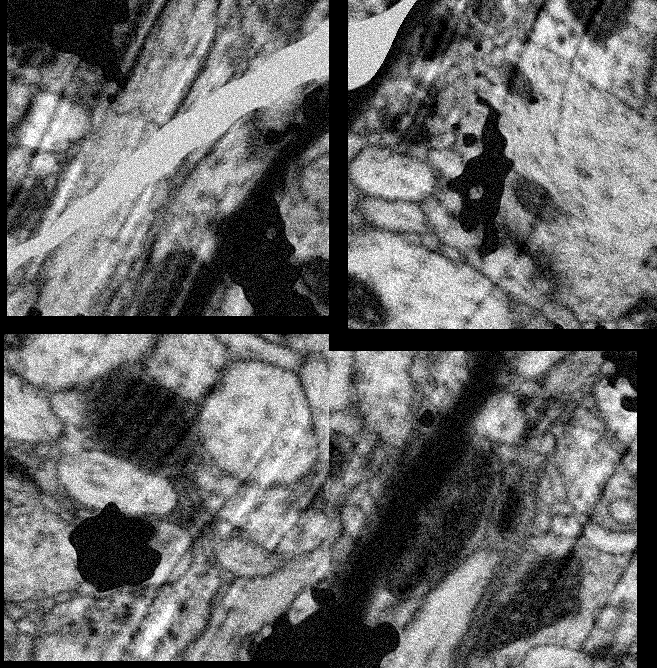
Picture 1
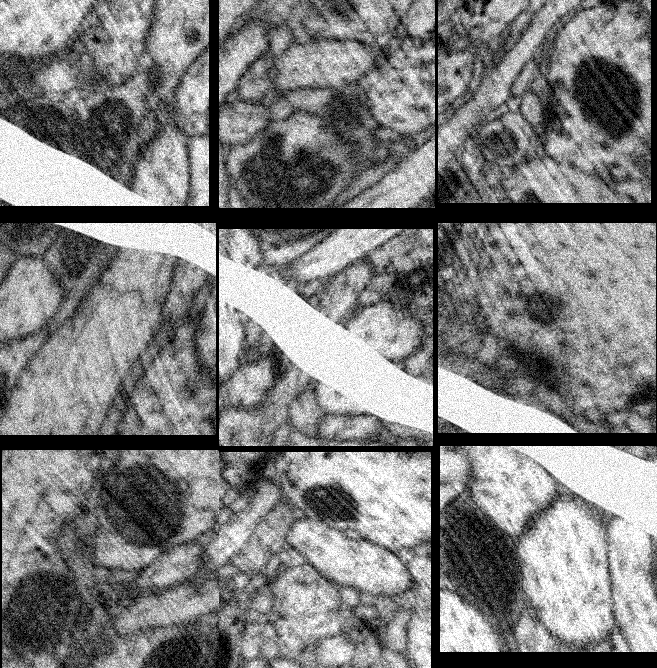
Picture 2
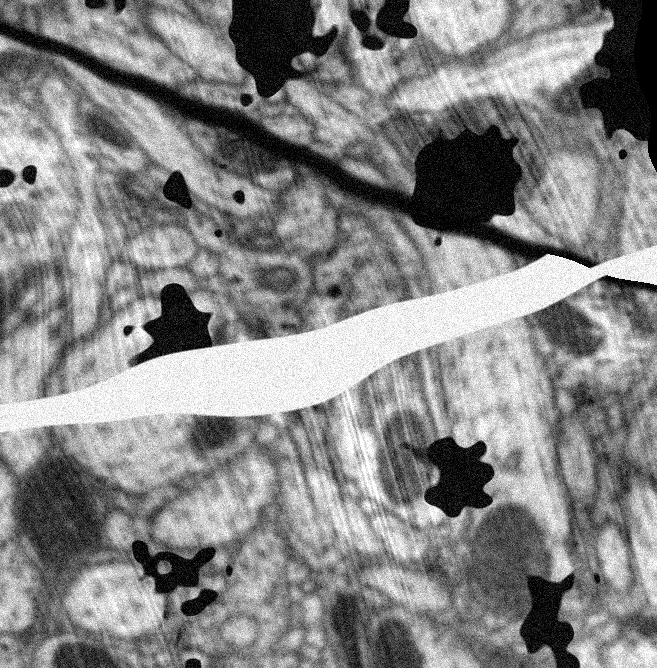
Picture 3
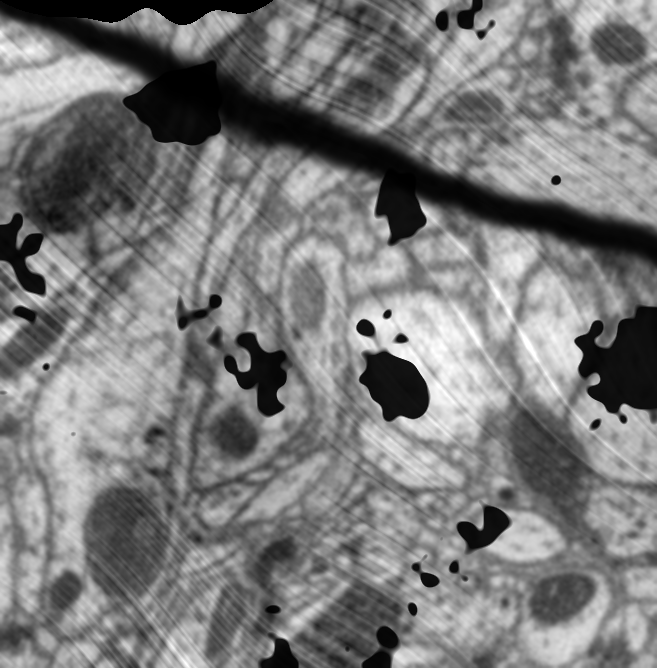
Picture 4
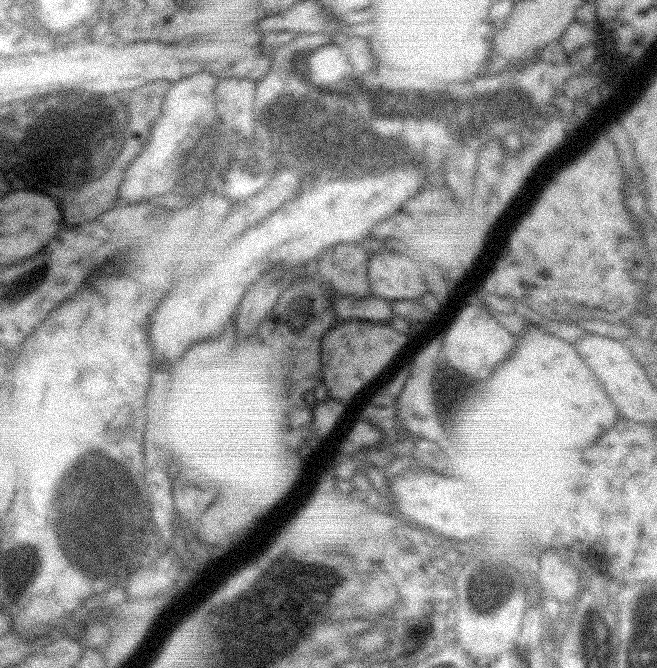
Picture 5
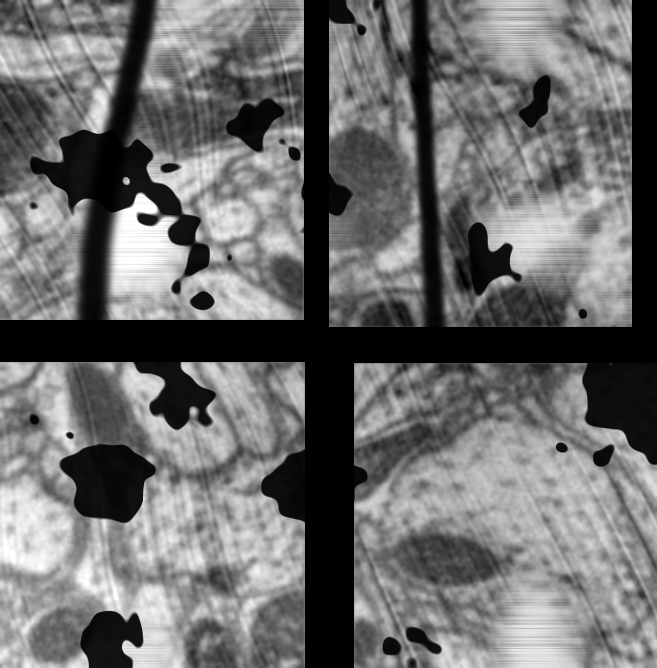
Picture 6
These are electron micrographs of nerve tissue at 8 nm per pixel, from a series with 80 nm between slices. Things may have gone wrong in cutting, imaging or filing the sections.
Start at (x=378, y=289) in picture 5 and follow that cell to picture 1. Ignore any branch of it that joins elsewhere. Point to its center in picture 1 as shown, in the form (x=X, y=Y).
(x=384, y=172)

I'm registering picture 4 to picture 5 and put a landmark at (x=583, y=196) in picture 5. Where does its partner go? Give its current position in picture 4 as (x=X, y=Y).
(x=625, y=191)

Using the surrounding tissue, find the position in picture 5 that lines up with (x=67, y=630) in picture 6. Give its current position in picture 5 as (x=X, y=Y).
(x=489, y=588)

